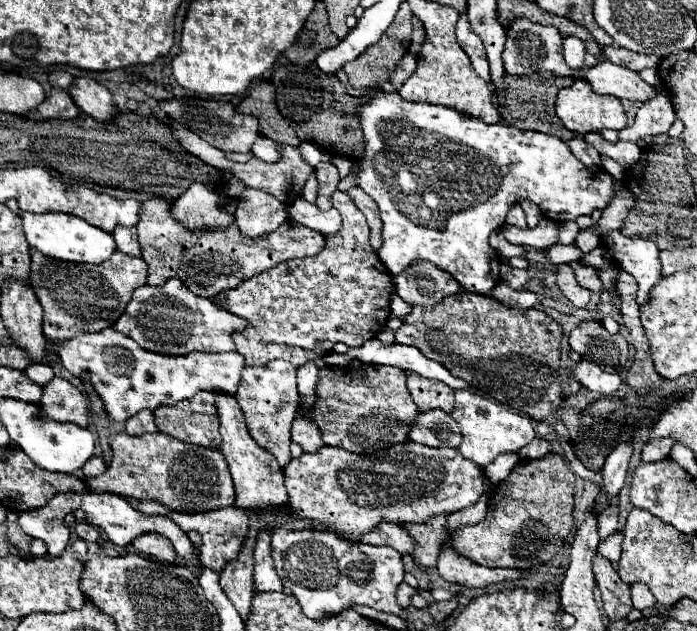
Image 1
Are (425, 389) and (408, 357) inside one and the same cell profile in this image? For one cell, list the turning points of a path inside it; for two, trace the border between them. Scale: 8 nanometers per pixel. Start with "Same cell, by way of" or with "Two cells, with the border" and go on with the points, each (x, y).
Two cells, with the border (405, 371), (411, 370), (424, 378), (439, 380), (451, 386), (455, 391)

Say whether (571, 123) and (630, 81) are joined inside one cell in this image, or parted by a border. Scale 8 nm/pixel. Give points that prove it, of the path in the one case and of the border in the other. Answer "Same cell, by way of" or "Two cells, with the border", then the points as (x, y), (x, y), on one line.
Two cells, with the border (581, 75), (583, 79), (585, 79), (585, 81), (587, 81), (587, 83), (591, 85), (596, 94), (616, 96), (616, 98), (620, 99)

